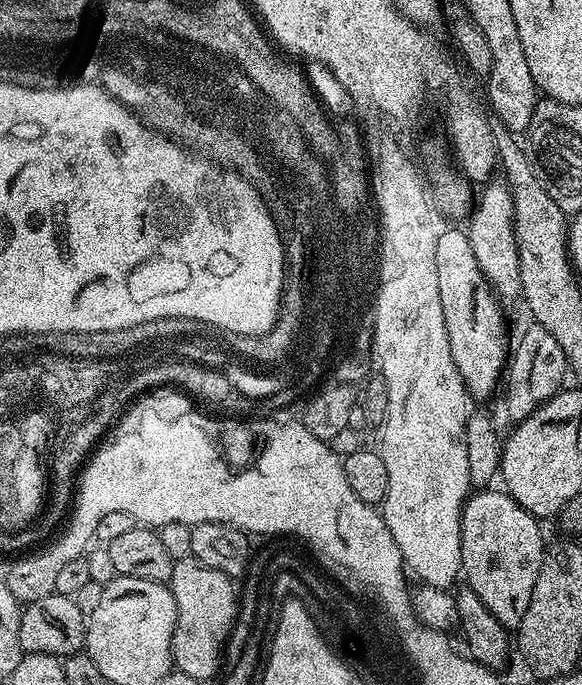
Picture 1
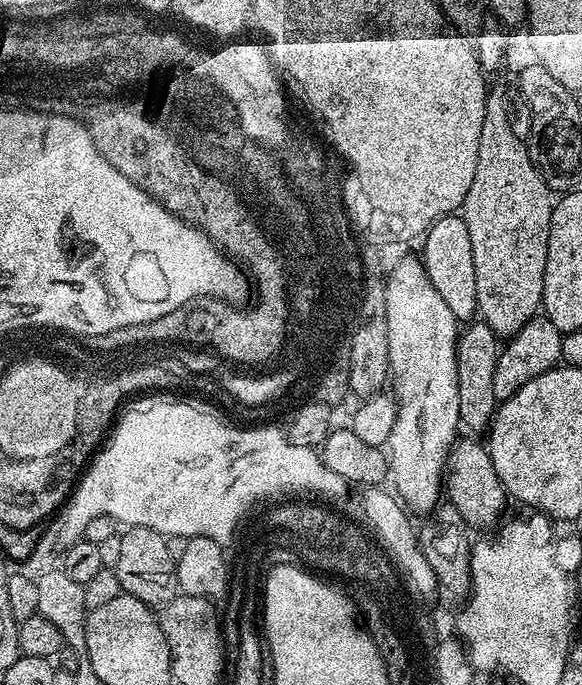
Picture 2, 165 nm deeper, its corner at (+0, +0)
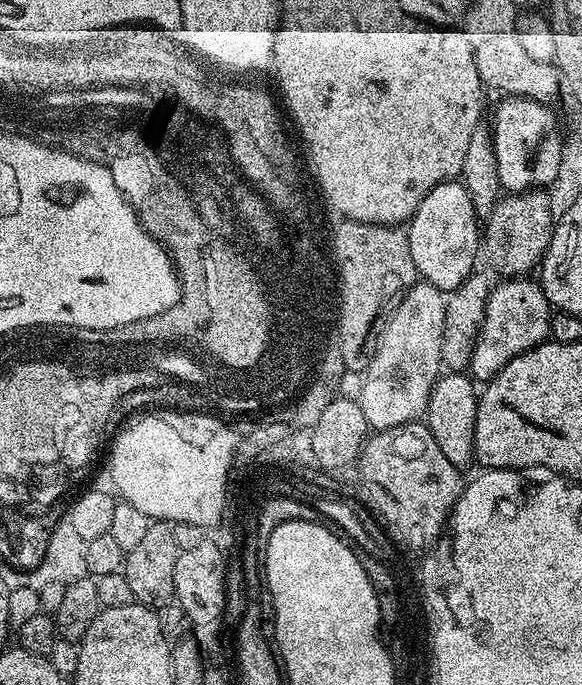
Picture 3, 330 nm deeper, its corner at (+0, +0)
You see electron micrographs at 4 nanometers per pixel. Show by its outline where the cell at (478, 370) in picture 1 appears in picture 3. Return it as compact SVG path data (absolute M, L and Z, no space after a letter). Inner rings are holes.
M459 179L447 180L444 184L434 186L426 198L418 206L418 210L407 221L406 233L408 235L411 257L419 275L425 281L433 284L440 292L445 294L453 292L471 272L477 271L476 251L482 248L482 228L479 228L478 217L472 205L470 194Z

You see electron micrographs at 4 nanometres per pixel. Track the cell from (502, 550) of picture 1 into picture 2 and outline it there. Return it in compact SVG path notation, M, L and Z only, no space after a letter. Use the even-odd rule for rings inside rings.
M464 438L457 439L452 446L452 451L448 454L448 462L446 465L446 496L450 499L451 507L458 510L458 514L462 514L465 524L475 526L481 524L482 527L488 528L484 530L492 530L501 523L502 517L500 515L504 512L504 503L509 503L510 497L505 492L502 482L498 478L498 474L494 470L494 462L490 458L487 447L483 443L480 444L479 439L468 438L472 440L464 440Z

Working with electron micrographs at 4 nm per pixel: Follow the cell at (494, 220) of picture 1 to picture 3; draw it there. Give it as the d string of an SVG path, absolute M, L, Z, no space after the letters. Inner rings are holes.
M529 189L501 197L488 217L488 223L490 226L484 236L486 252L488 248L503 277L518 278L531 273L528 271L533 271L543 259L552 237L554 209L545 191Z

